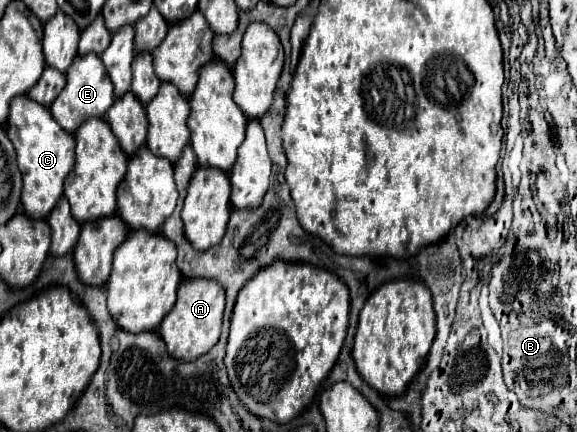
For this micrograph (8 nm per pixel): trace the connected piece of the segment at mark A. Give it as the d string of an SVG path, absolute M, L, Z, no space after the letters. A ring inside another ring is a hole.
M185 279L177 291L177 301L173 309L163 317L159 327L159 335L163 337L167 351L173 359L193 361L219 341L221 323L225 309L225 289L213 279Z

